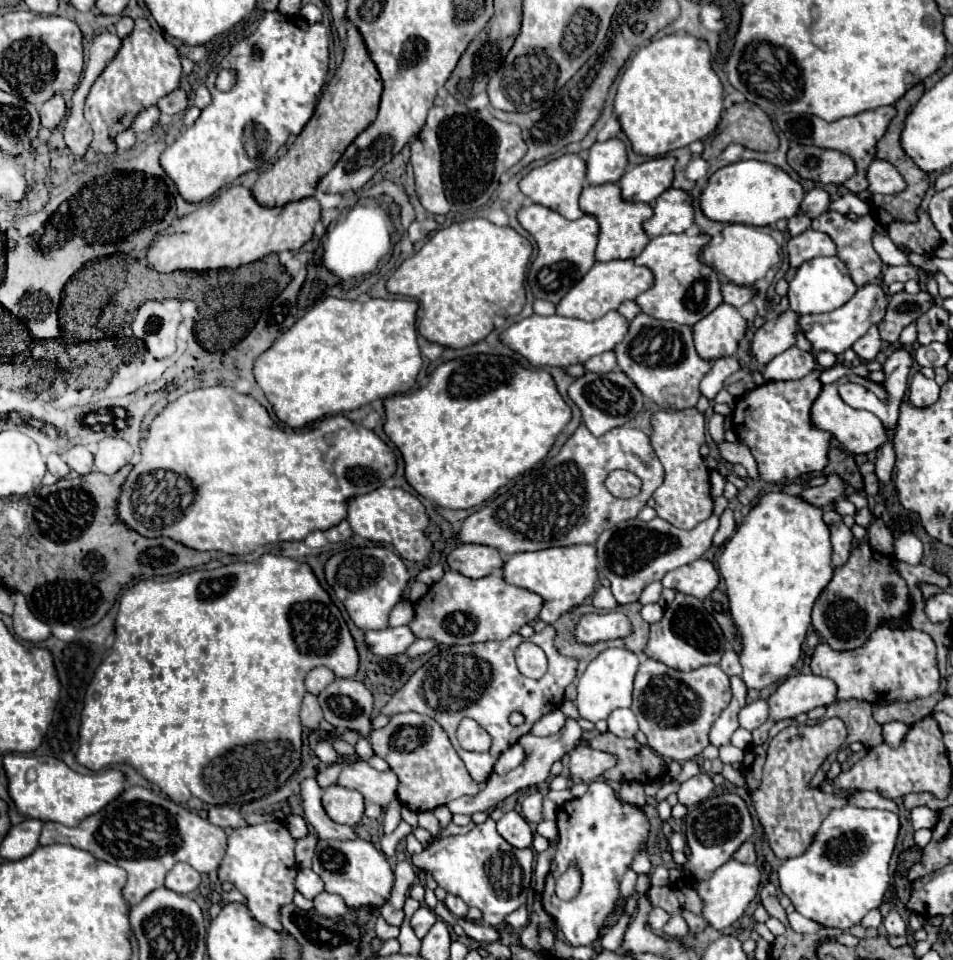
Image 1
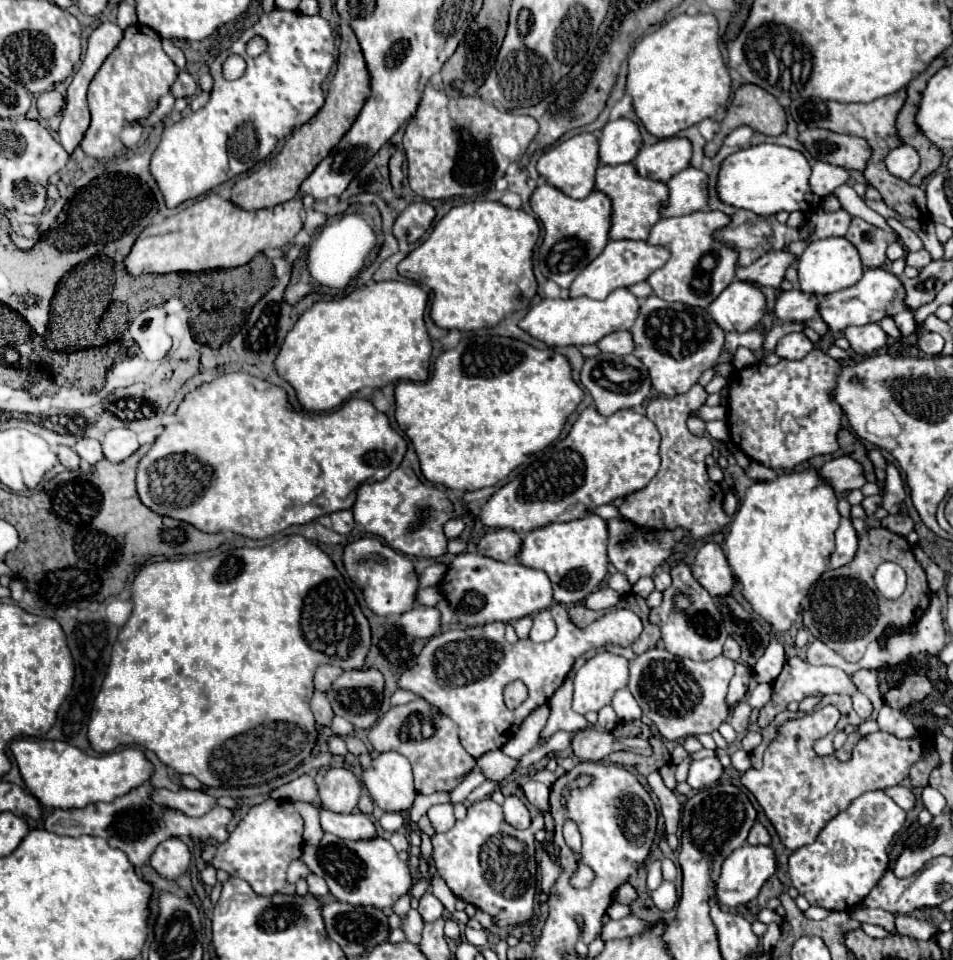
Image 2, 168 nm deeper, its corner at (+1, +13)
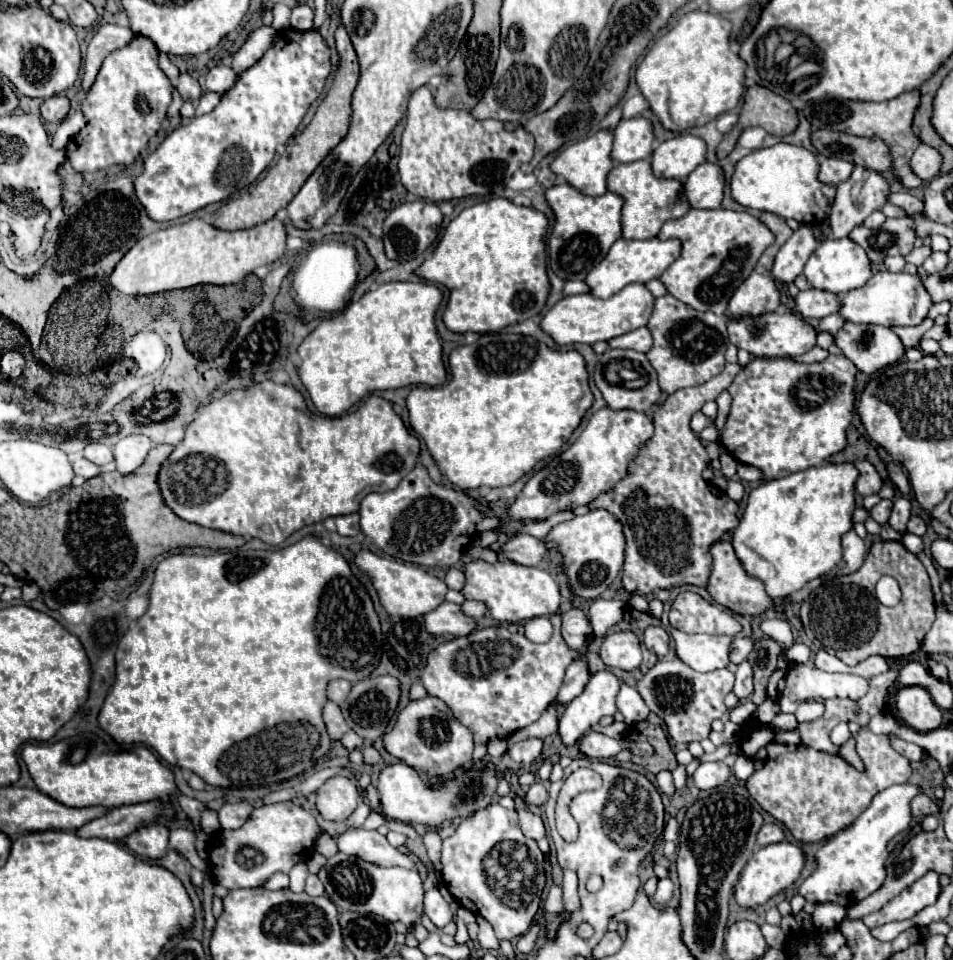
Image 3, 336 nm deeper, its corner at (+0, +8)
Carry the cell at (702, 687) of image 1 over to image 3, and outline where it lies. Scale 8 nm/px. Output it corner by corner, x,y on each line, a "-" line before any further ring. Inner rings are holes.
674,657
656,661
656,665
650,667
648,673
644,673
644,677
636,683
636,691
648,709
664,721
666,733
674,743
692,743
706,739
710,735
712,721
728,715
724,697
732,691
732,685
734,673
728,667
710,673
698,673

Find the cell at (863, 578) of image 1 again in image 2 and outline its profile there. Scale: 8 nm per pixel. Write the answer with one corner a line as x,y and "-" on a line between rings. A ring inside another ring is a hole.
873,528
859,538
855,560
843,568
827,570
811,586
803,602
803,626
829,648
833,648
847,662
859,662
869,642
879,640
887,628
909,628
929,608
931,590
921,564
915,560
913,550
905,536
889,532
887,528
-
883,562
899,564
907,574
907,590
897,600
887,600
873,584
873,574

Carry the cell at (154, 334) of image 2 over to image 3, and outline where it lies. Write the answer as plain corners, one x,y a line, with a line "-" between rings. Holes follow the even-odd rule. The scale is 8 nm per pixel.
144,329
136,333
130,341
130,357
138,363
142,373
148,375
162,367
166,357
166,345
156,331

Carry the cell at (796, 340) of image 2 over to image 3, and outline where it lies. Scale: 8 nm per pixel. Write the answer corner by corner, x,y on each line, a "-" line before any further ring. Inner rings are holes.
786,311
782,315
766,313
760,317
730,319
728,335
732,345
736,345
738,349
746,349
754,357
798,357
816,345
816,331
808,323
804,323
798,313
792,311

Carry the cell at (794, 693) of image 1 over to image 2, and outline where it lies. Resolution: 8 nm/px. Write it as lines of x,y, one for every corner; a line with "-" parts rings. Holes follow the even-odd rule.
795,656
795,658
789,658
789,660
787,660
787,664
783,666
783,672
781,672
781,674
777,676
777,680
773,682
773,696
771,696
771,700
761,708
759,726
765,728
767,724
771,724
771,720
773,720
779,712
783,712
789,702
801,702
801,700
807,698
807,696
825,696
825,694
847,694
847,696
851,696
851,700
855,700
855,710
857,710
857,714
859,714
863,720
867,720
867,718
871,716
871,712
873,712
871,702
865,698
863,692
857,690
857,686
853,684
851,676
847,676
843,670
833,668
833,666
813,666
813,664
805,662
805,660
801,660
799,656

